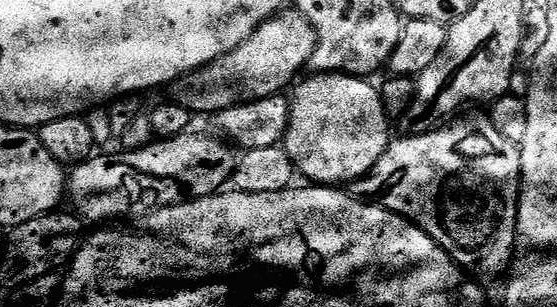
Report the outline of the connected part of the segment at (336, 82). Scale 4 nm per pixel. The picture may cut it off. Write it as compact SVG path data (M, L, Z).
M332 74L325 78L316 78L305 92L297 94L296 101L291 101L288 134L282 144L297 173L308 179L305 181L316 186L348 186L367 176L378 158L382 158L390 143L390 121L384 112L384 101L380 99L379 91L368 84L371 83L362 78Z

